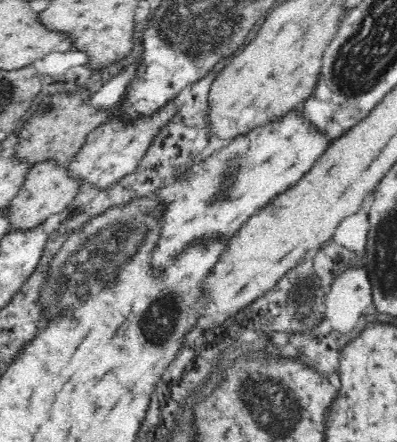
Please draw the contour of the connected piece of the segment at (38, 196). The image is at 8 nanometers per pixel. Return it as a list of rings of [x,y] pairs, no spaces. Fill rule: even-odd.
[[[44,161],[34,165],[26,174],[18,194],[11,200],[7,207],[10,231],[29,231],[42,225],[49,216],[62,212],[72,202],[80,188],[80,183],[68,177],[65,166],[56,165],[54,161]]]

